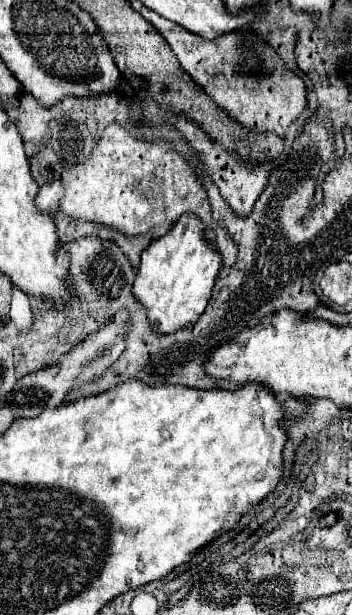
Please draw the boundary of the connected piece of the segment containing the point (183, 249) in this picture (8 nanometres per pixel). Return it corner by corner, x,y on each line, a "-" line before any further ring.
183,215
173,229
141,253
141,267
133,283
133,297
143,305
149,325
157,335
171,335
193,325
205,311
221,255
205,241
203,225
193,215

